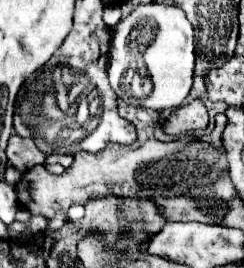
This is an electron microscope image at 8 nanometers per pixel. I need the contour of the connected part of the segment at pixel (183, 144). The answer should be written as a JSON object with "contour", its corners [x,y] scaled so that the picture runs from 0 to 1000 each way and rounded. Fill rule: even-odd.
{"contour":[[[566,470],[566,522],[549,537],[443,537],[393,575],[311,567],[295,627],[279,627],[246,657],[205,649],[180,619],[139,619],[107,634],[66,687],[66,731],[82,769],[107,776],[123,799],[172,799],[189,813],[213,813],[238,784],[279,784],[295,761],[352,761],[426,731],[533,731],[598,746],[598,731],[631,724],[762,724],[795,687],[828,679],[836,664],[861,687],[910,642],[934,634],[926,560],[902,530],[877,530],[877,545],[852,530],[836,537],[844,642],[828,627],[828,597],[811,597],[795,567],[828,567],[820,530],[795,522],[795,507],[738,507],[730,522],[648,537],[631,493],[615,493],[615,470]]]}

